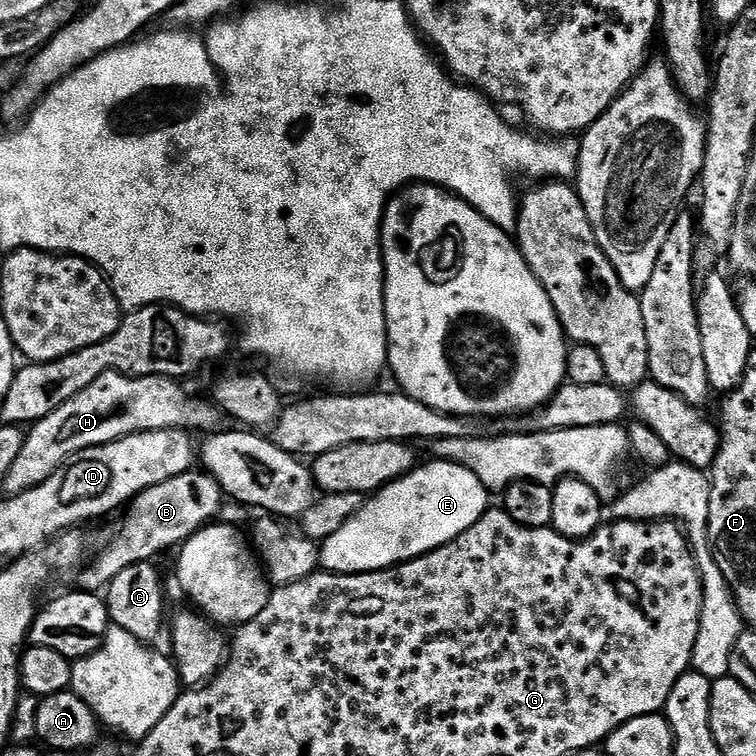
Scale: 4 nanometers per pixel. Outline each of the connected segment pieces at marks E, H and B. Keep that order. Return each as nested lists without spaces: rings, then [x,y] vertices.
[[[433,459],[432,464],[421,463],[413,472],[407,472],[402,478],[390,482],[379,492],[369,495],[364,504],[338,530],[338,534],[330,534],[320,545],[320,563],[323,571],[335,572],[345,576],[353,576],[355,572],[380,572],[384,568],[395,568],[443,544],[449,544],[458,534],[470,530],[484,512],[489,511],[490,493],[466,466],[458,466],[451,460]]]
[[[117,372],[102,374],[82,390],[82,394],[74,394],[70,402],[58,406],[54,414],[46,414],[37,424],[27,429],[18,458],[14,458],[14,466],[10,466],[10,474],[2,481],[5,497],[17,496],[26,490],[34,490],[34,486],[42,486],[50,474],[54,474],[62,465],[67,464],[72,457],[82,450],[102,446],[110,442],[118,442],[118,438],[126,438],[130,434],[142,434],[150,430],[170,430],[179,428],[189,434],[206,432],[212,434],[221,427],[222,413],[211,399],[199,400],[196,396],[184,392],[179,379],[170,376],[123,376]]]
[[[203,470],[178,474],[178,478],[170,478],[170,482],[161,482],[158,486],[150,486],[150,490],[142,490],[142,494],[135,496],[127,505],[123,513],[124,521],[109,538],[108,545],[79,569],[79,587],[85,592],[99,593],[107,589],[108,583],[118,578],[126,566],[155,561],[155,556],[167,548],[179,549],[194,533],[213,523],[225,504],[226,497],[220,483]]]

